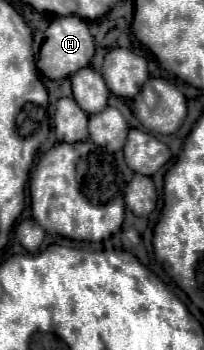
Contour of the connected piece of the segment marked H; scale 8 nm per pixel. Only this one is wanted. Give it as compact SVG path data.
M55 17L50 21L44 32L44 41L41 49L35 55L35 63L41 75L49 79L65 79L77 73L83 67L89 67L91 57L95 53L93 37L89 33L87 23L81 17Z

